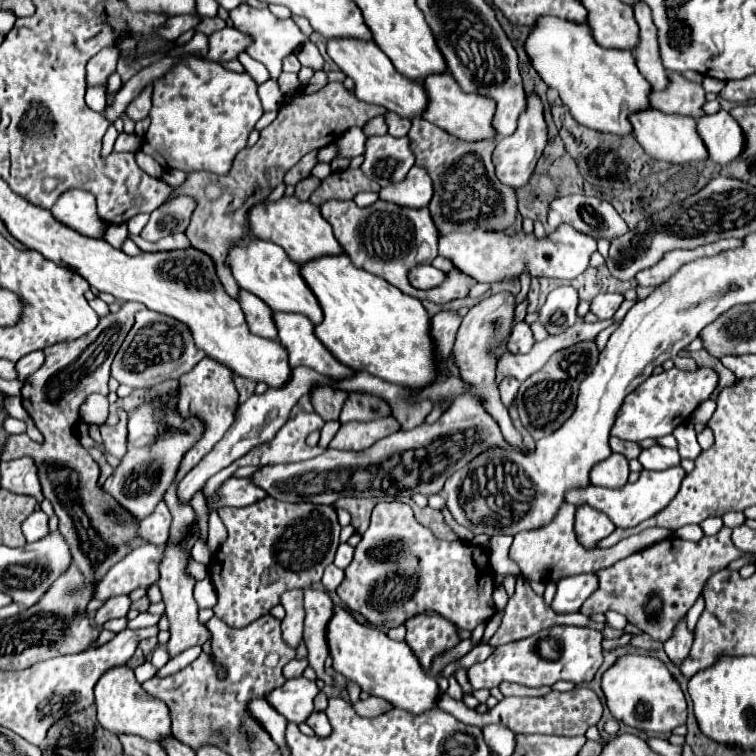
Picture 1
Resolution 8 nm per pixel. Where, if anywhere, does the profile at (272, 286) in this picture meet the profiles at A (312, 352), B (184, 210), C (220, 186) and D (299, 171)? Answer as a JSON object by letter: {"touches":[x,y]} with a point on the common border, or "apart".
{"A":{"touches":[297,313]},"B":"apart","C":{"touches":[230,266]},"D":"apart"}

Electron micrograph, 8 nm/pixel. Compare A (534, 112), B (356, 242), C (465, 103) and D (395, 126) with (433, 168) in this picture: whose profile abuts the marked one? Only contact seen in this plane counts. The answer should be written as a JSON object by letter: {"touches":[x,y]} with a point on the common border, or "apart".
{"A":{"touches":[496,173]},"B":{"touches":[432,221]},"C":{"touches":[453,134]},"D":{"touches":[409,128]}}

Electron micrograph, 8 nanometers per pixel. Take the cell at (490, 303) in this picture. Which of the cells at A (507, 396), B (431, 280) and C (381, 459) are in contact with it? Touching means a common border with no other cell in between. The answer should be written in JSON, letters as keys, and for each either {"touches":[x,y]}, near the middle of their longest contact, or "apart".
{"A":{"touches":[500,398]},"B":"apart","C":{"touches":[494,420]}}

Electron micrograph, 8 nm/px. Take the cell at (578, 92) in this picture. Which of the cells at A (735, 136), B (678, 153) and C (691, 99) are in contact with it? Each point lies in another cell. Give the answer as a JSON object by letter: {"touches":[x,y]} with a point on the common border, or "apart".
{"A":"apart","B":{"touches":[633,114]},"C":{"touches":[649,99]}}

